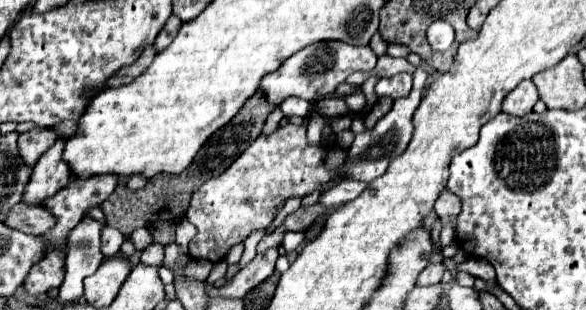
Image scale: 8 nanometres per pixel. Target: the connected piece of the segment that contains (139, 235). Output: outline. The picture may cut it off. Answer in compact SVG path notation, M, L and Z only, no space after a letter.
M141 227L141 229L133 231L133 235L131 235L131 241L135 243L135 249L137 249L137 251L143 251L145 247L149 247L149 245L153 243L153 237L151 237L149 229Z

